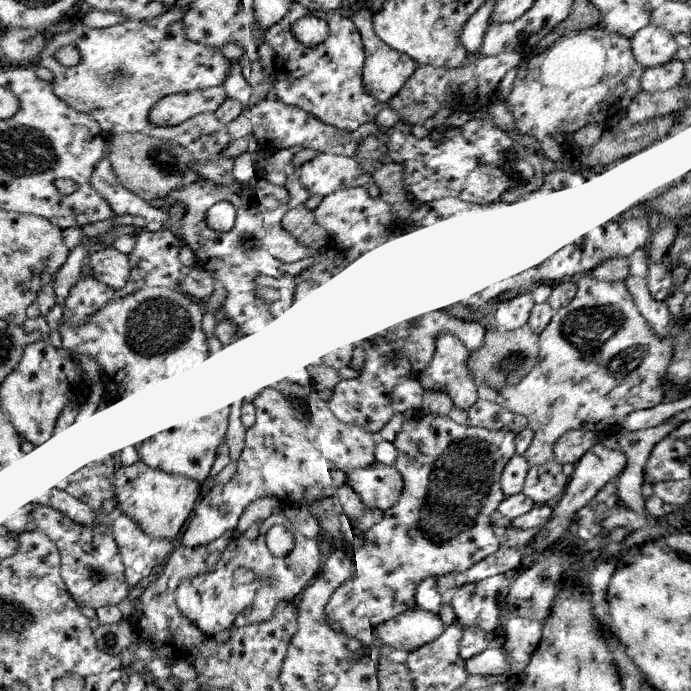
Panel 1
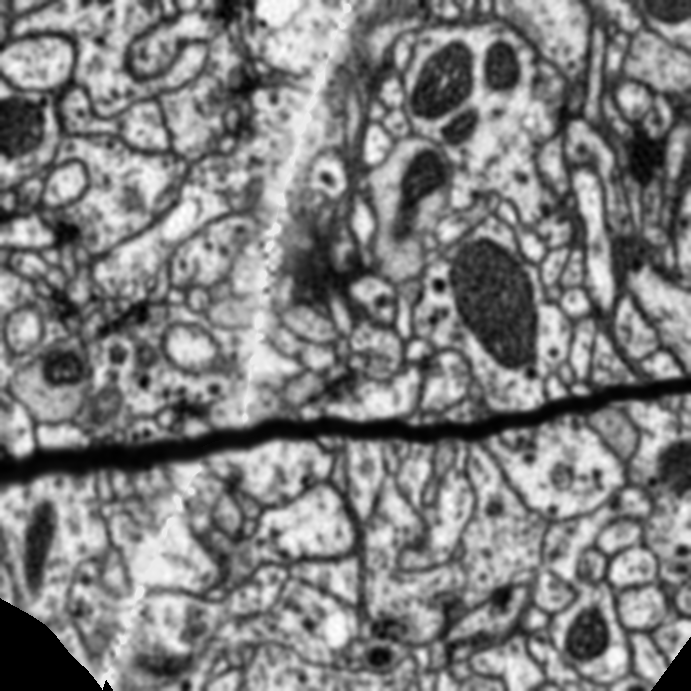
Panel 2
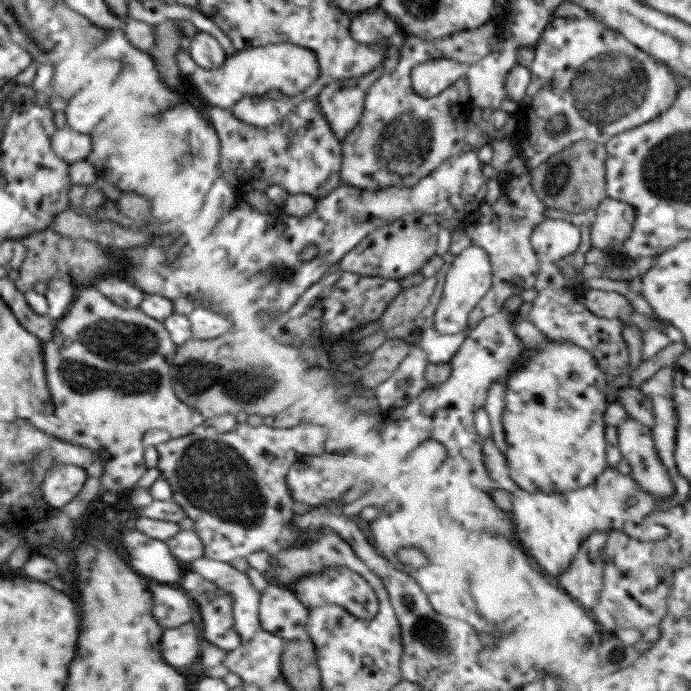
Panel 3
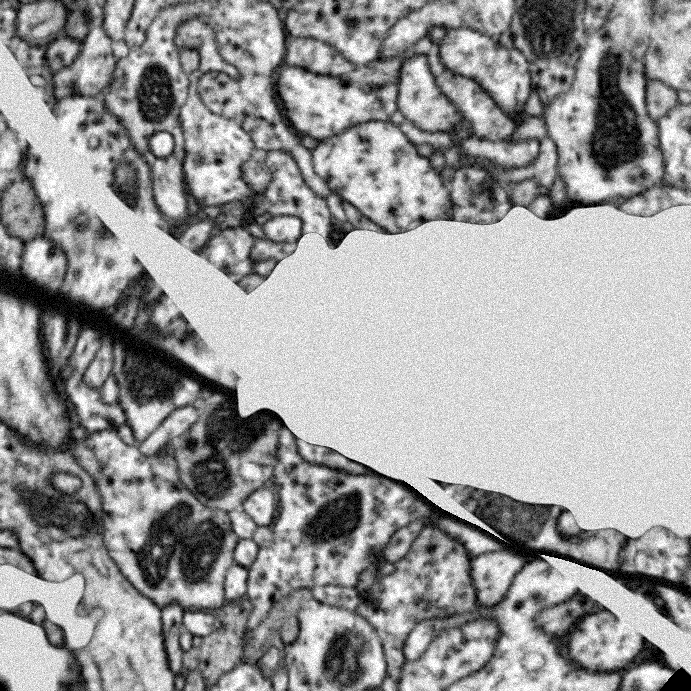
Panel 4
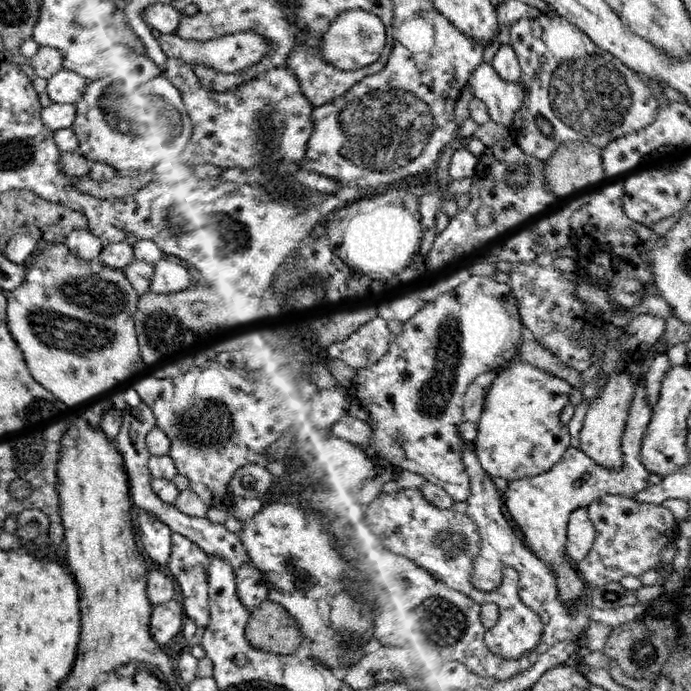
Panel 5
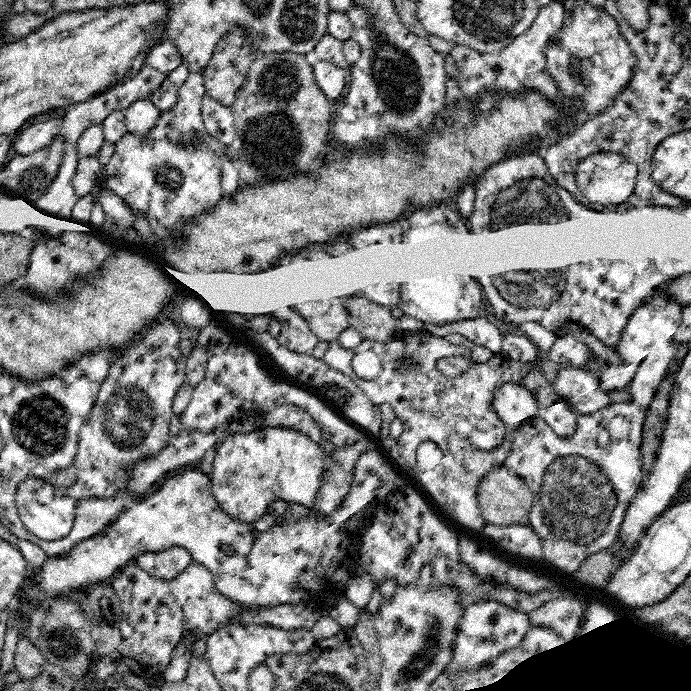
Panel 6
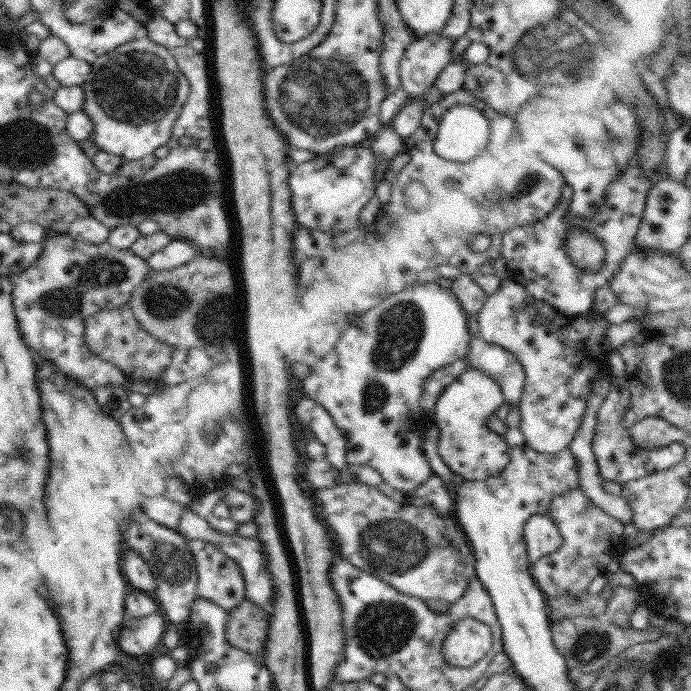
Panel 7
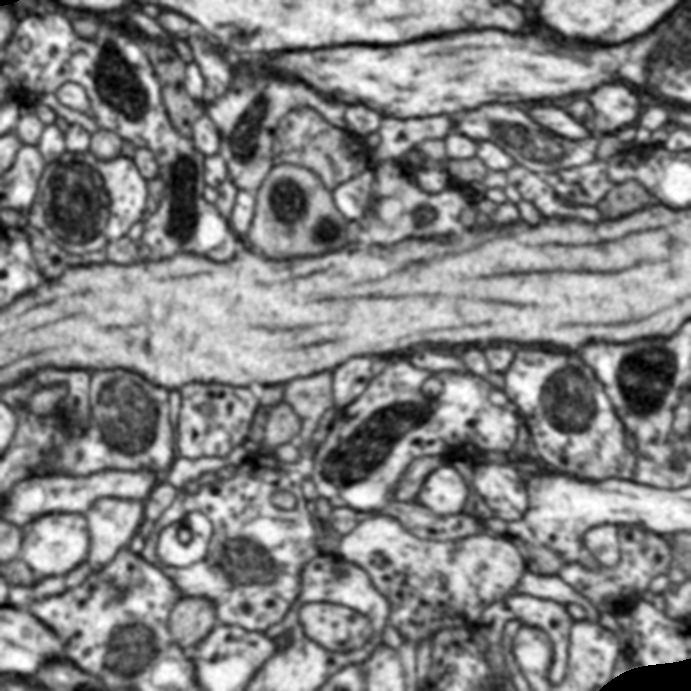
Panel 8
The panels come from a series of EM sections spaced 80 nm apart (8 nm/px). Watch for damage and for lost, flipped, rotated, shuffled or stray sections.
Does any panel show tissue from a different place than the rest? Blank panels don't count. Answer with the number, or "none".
none

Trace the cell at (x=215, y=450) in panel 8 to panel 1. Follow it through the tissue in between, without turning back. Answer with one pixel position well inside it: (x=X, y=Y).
(x=327, y=175)

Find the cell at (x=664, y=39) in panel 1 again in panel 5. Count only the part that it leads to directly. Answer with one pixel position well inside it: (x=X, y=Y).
(x=62, y=87)

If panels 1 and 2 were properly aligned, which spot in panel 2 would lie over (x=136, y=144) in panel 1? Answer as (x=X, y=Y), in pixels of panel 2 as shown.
(x=33, y=379)

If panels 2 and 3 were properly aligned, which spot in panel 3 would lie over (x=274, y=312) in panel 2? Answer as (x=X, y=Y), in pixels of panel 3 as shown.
(x=401, y=336)

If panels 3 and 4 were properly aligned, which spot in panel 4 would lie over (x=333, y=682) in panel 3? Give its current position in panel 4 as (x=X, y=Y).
(x=29, y=169)

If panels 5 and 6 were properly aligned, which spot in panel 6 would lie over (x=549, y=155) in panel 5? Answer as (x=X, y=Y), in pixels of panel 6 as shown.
(x=509, y=458)

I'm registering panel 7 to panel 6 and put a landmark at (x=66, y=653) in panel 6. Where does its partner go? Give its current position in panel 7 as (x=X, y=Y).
(x=601, y=650)

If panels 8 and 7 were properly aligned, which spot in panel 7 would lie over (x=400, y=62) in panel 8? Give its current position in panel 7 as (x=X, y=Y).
(x=72, y=449)

